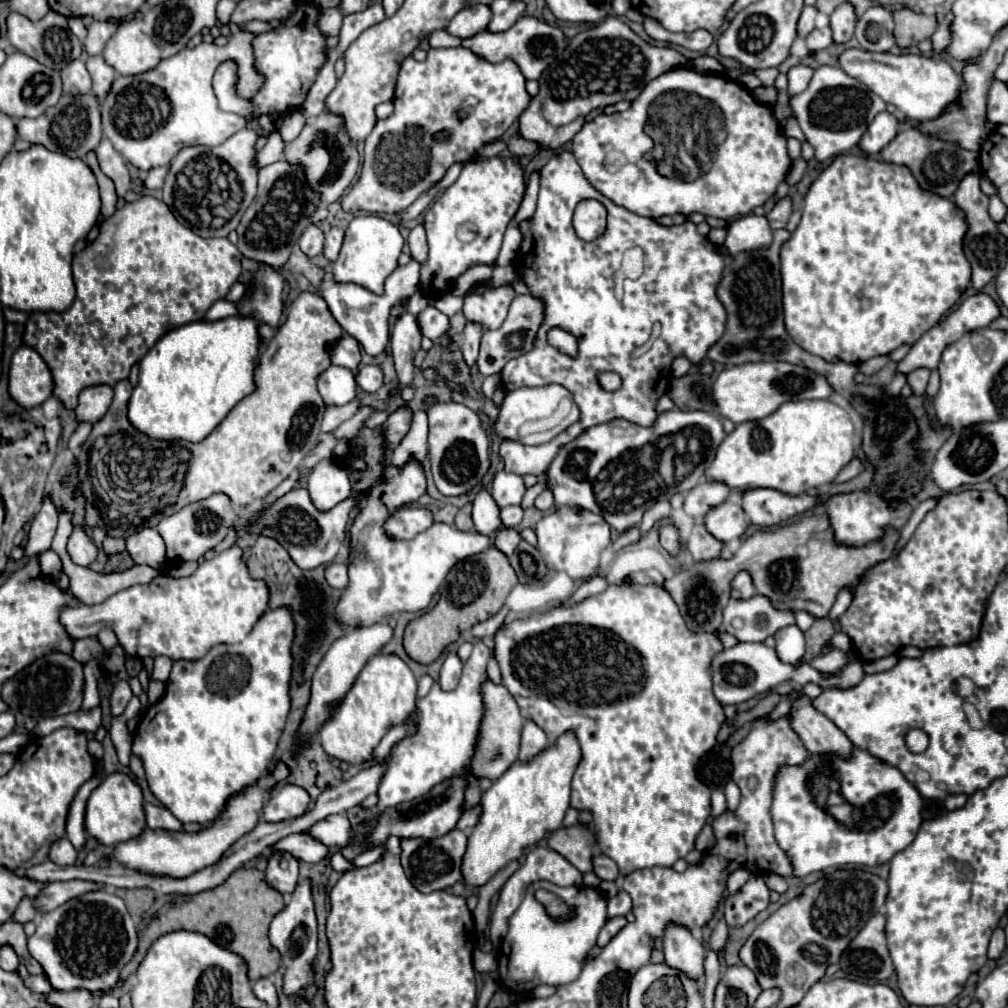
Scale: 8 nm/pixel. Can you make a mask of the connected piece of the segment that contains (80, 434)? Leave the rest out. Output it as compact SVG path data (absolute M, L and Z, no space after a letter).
M82 422L82 424L76 428L76 432L70 436L70 440L68 440L68 448L70 448L74 454L80 452L80 446L82 446L82 442L88 438L90 430L92 430L90 422Z

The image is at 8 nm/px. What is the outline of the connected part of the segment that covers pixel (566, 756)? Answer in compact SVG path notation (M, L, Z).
M574 730L564 732L554 744L548 744L528 762L514 762L482 796L482 818L468 838L468 850L462 862L464 882L470 888L486 884L508 862L518 860L522 852L538 840L558 830L570 808L570 782L580 764L580 744Z

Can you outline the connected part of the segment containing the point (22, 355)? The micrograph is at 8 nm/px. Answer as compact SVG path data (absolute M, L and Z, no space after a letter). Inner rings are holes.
M20 346L10 366L10 396L24 408L40 406L52 396L54 380L48 364L32 346Z

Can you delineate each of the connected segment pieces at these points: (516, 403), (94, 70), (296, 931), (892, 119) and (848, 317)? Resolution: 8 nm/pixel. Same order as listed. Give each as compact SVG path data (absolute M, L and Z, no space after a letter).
M548 384L508 392L498 414L496 430L506 440L518 440L522 444L544 444L562 430L566 430L576 420L578 420L578 406L574 404L572 394L560 384Z
M100 54L88 56L86 66L88 66L88 72L92 76L92 92L98 96L98 100L104 100L114 78L116 78L116 70L112 66L108 66Z
M308 878L298 880L296 890L292 892L292 900L280 910L272 924L270 924L270 942L280 952L282 962L286 964L284 976L284 992L288 996L306 996L308 1000L314 998L316 988L312 986L312 962L316 958L316 914L314 914L314 900L312 900L312 882Z
M880 112L872 124L868 126L868 130L864 132L862 140L860 140L860 148L866 154L876 154L880 152L888 142L892 142L892 138L896 138L898 130L900 130L900 118L890 114L890 112Z
M852 154L838 156L810 186L810 190L804 198L802 220L780 252L784 322L786 322L786 330L792 336L792 340L800 348L804 348L806 352L810 352L814 356L820 356L824 360L838 358L838 360L852 362L852 364L860 364L860 362L880 356L880 354L890 354L904 342L914 344L924 332L928 332L932 326L938 324L938 320L960 300L966 286L970 284L970 262L966 260L966 256L962 252L962 238L966 234L966 222L964 222L964 218L954 216L954 214L958 214L956 210L958 208L952 200L940 198L932 192L924 192L906 166L880 162L880 160L874 160L868 156L852 156Z

